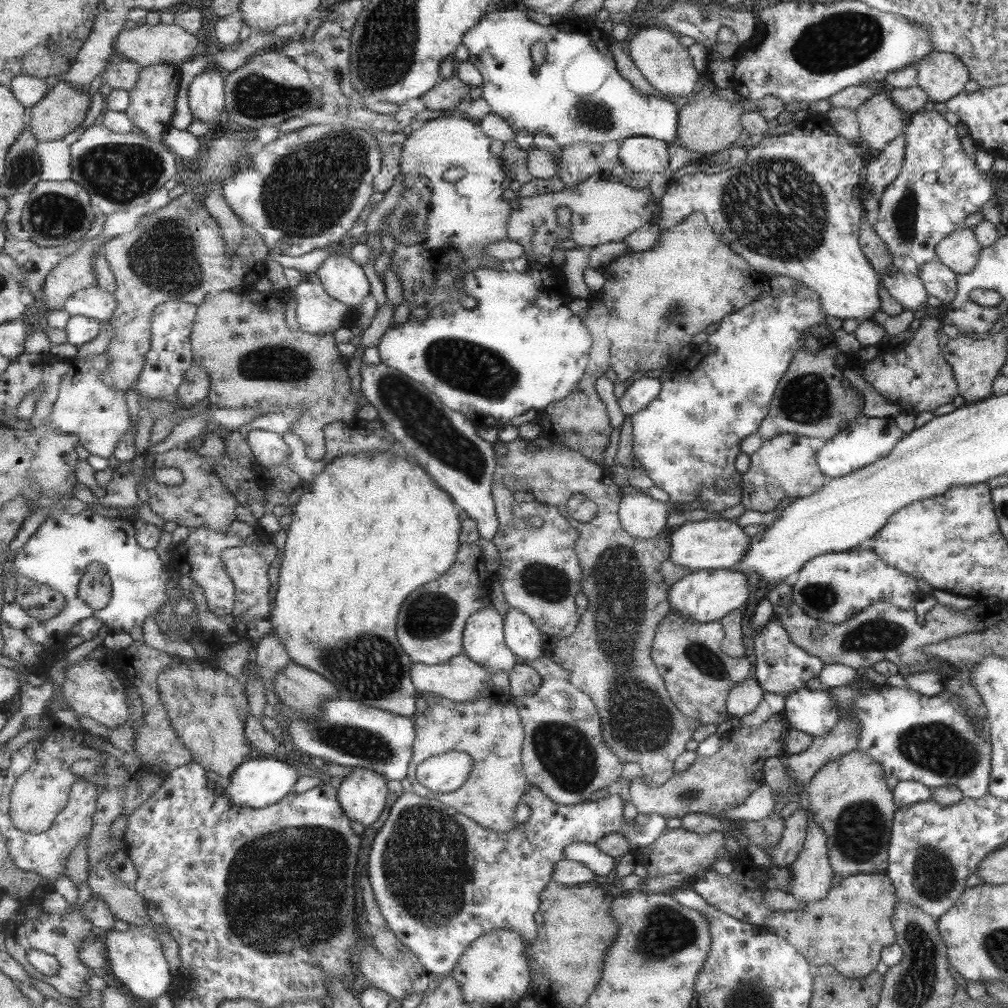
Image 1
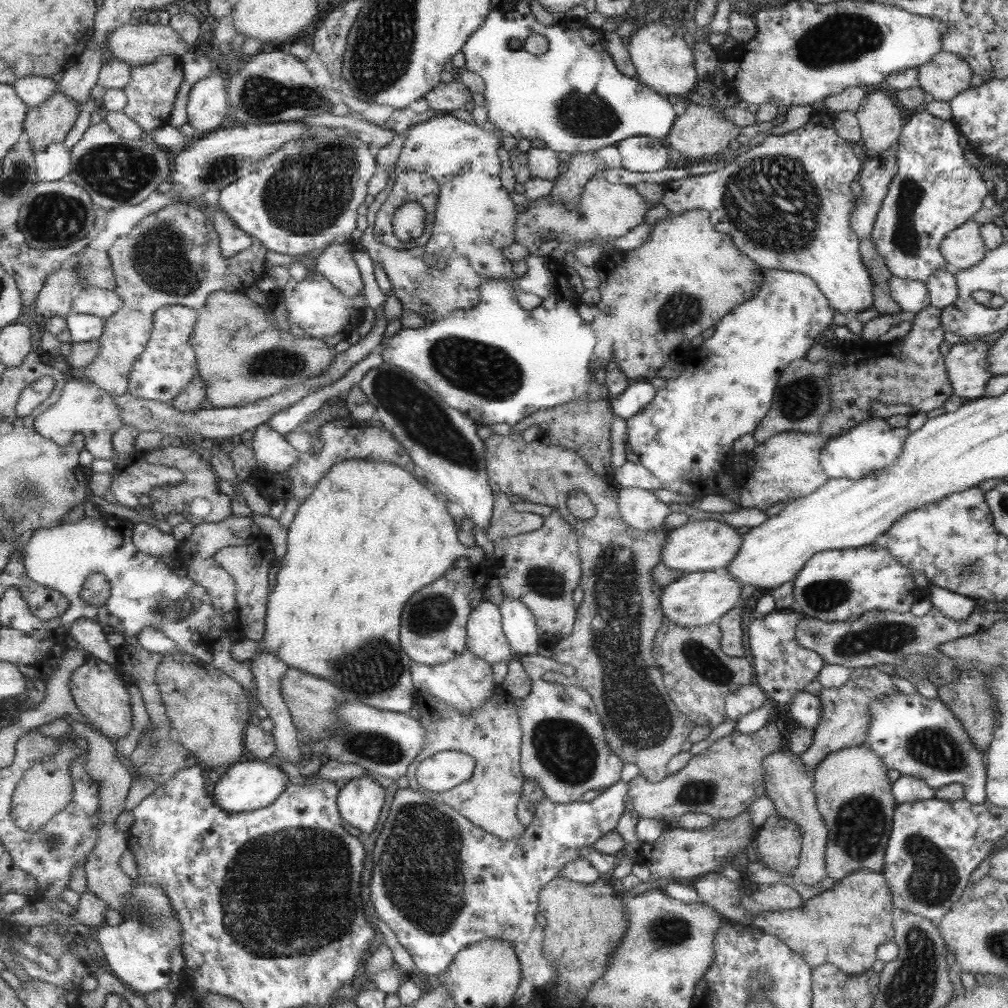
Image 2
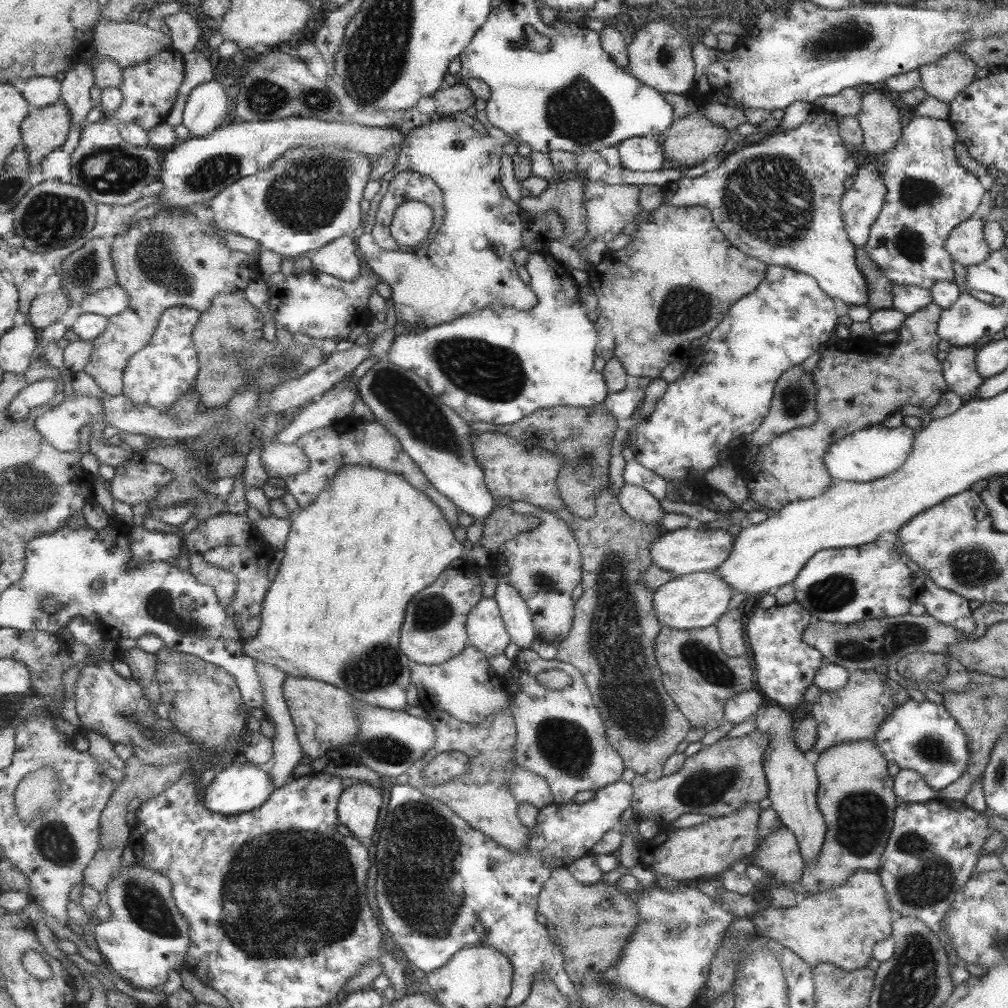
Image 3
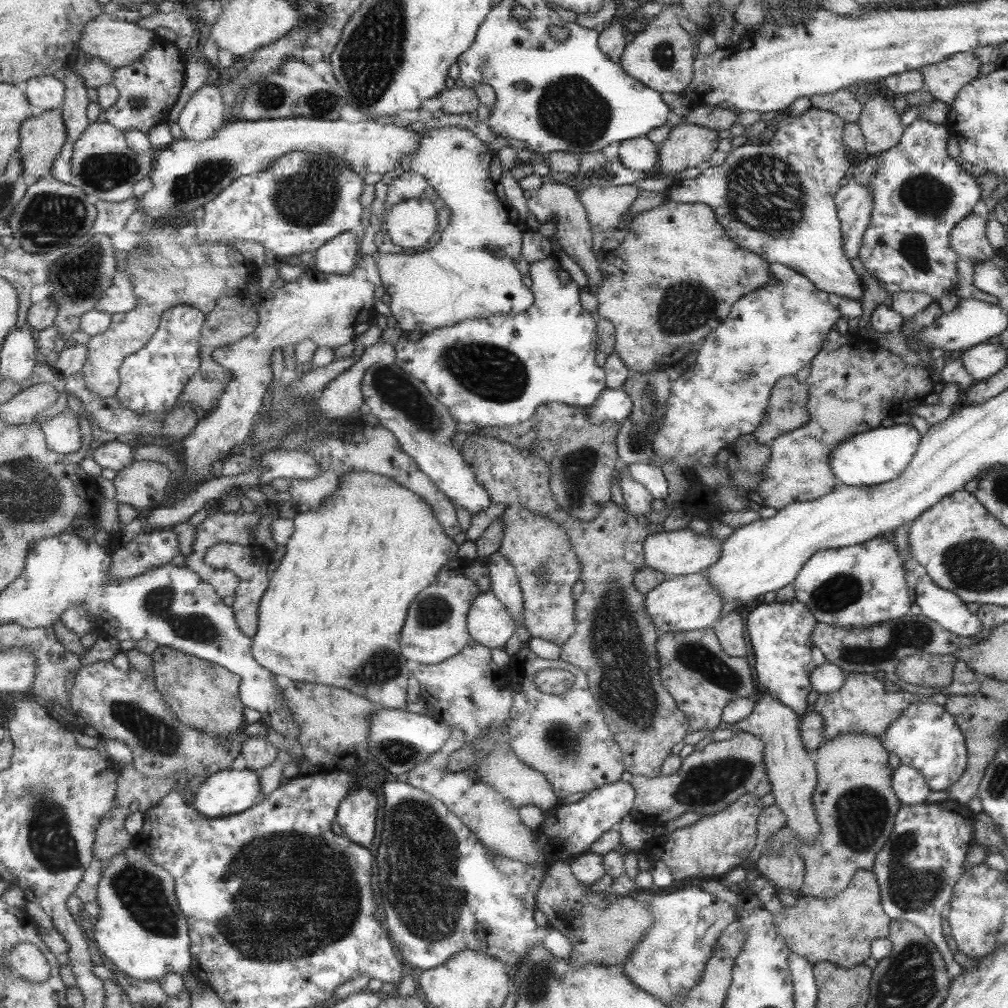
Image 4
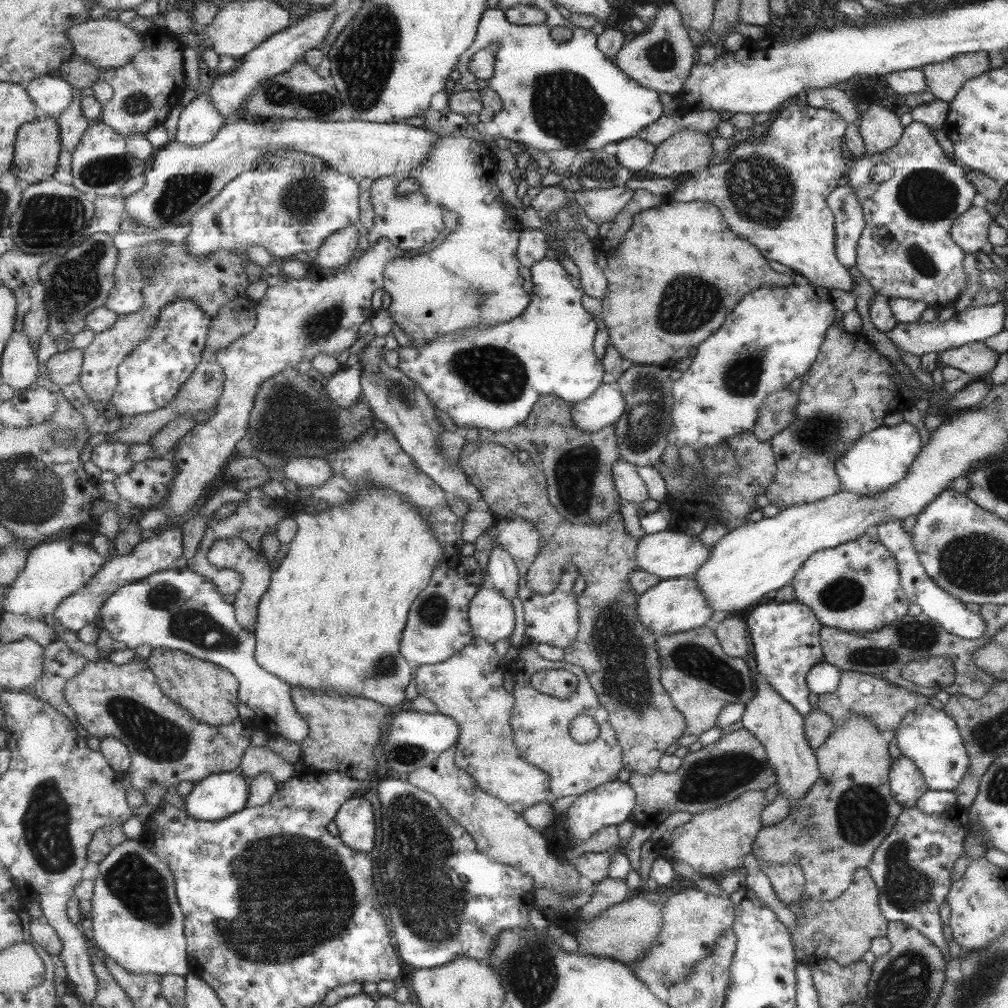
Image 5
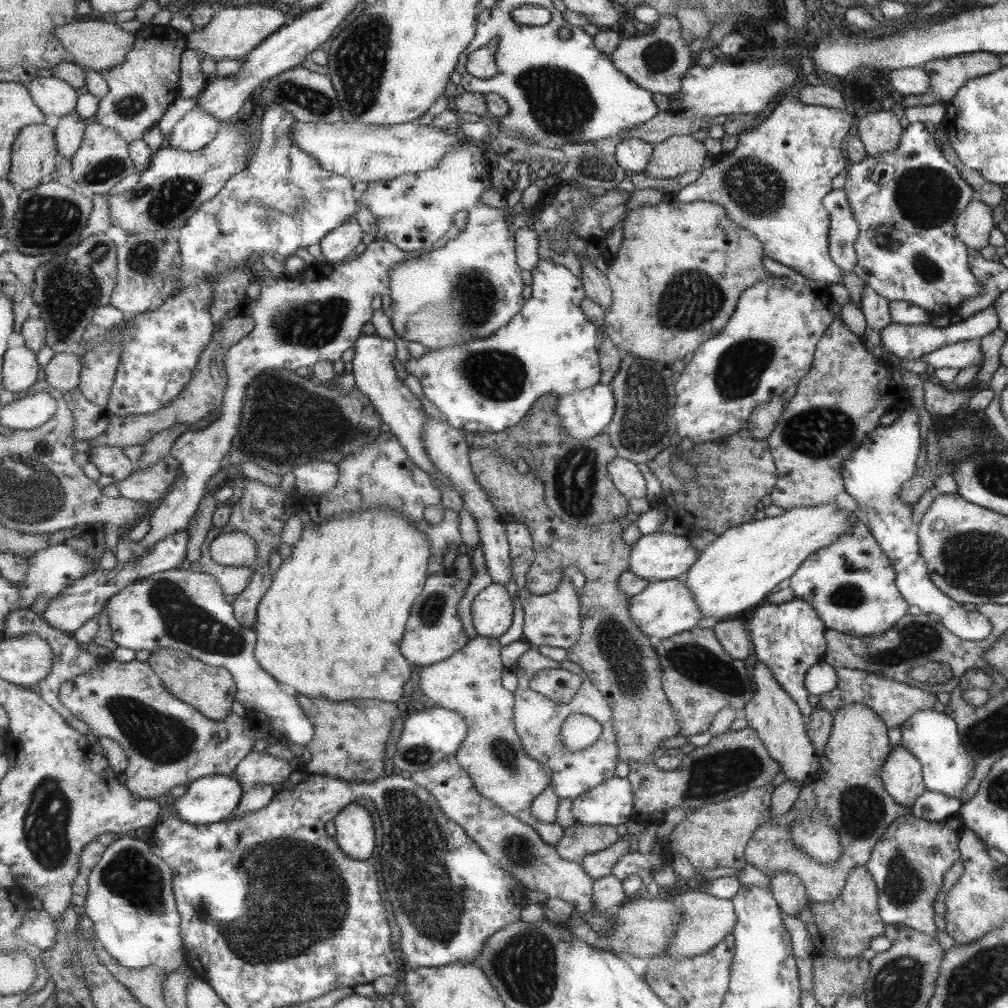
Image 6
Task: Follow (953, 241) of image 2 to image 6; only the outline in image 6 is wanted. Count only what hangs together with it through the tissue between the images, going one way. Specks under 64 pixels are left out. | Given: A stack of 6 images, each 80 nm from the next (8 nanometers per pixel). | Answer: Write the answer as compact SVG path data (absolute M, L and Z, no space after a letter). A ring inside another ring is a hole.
M971 201L958 214L954 234L967 248L979 250L987 246L992 228L991 207L981 201Z

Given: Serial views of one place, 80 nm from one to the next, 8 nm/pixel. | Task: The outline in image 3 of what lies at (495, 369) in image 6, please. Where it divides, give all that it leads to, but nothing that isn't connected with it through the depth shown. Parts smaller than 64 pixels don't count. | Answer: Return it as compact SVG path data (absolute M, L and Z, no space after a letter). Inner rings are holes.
M531 252L524 267L530 278L529 286L538 299L532 309L519 312L514 308L506 308L504 304L499 306L500 302L496 302L483 312L475 312L471 316L467 314L447 324L418 329L418 332L408 328L406 333L397 336L393 347L389 349L387 360L427 379L429 387L443 403L469 423L513 425L537 409L585 409L605 401L608 391L604 378L593 370L593 348L598 344L595 342L595 328L577 302L577 286L571 280L569 268L564 267L550 254L539 252Z

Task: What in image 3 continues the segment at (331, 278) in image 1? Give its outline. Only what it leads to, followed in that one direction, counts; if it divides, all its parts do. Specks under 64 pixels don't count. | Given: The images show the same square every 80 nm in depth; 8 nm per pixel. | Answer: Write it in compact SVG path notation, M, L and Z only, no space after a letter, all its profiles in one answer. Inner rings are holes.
M353 234L335 239L321 250L309 254L311 268L353 282L362 273L357 247L358 241Z

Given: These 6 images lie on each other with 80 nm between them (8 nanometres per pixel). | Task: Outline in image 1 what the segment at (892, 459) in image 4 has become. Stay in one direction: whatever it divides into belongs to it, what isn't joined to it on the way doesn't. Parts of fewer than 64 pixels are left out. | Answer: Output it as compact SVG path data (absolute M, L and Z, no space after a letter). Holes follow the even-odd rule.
M857 414L848 422L847 428L826 439L825 444L816 451L815 462L818 462L819 472L825 478L841 477L887 457L904 436L904 432L895 426L892 417L871 418Z

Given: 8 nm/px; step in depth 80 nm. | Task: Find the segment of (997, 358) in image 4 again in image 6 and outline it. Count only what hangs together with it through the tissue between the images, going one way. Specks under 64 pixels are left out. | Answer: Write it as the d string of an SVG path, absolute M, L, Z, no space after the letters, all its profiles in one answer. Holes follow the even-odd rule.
M961 341L957 344L937 347L937 350L921 357L928 370L944 367L963 370L967 366L980 366L983 364L984 356L978 342Z

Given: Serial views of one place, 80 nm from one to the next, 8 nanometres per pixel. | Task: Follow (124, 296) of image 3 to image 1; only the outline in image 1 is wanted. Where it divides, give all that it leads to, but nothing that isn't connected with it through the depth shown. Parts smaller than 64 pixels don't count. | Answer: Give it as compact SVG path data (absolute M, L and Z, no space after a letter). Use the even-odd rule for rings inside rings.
M94 286L77 291L65 303L64 309L72 316L83 315L106 323L118 306L119 301L114 293Z

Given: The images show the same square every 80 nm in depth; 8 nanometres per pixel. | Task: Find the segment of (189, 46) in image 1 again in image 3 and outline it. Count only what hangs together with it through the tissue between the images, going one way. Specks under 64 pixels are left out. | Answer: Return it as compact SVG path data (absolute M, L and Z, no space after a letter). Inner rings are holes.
M101 19L94 28L92 48L95 53L109 56L118 62L119 66L127 68L139 63L146 63L154 54L165 49L174 49L174 46L172 46L171 36L169 37L157 29L151 29L147 25L128 20L115 22L111 19Z

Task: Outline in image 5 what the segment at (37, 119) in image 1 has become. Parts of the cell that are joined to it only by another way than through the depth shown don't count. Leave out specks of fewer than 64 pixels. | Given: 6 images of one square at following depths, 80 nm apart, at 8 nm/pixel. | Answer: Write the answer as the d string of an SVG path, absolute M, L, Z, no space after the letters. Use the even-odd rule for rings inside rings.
M53 116L45 117L43 121L27 123L19 130L13 169L21 183L37 184L47 178L52 178L57 172L62 149L60 130L58 118Z

